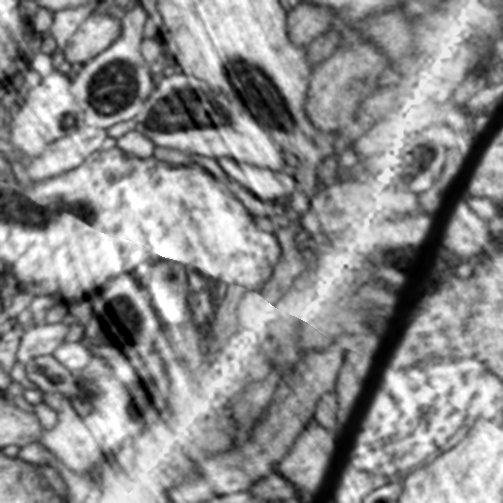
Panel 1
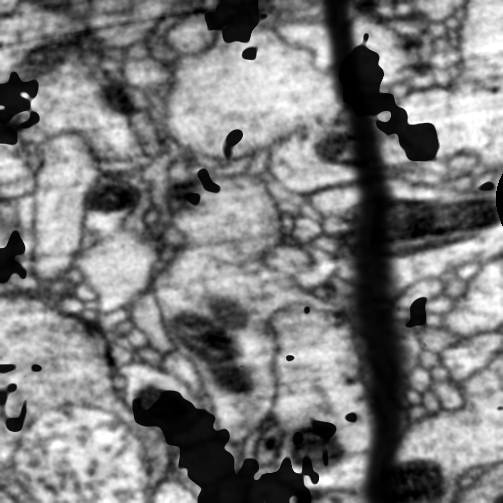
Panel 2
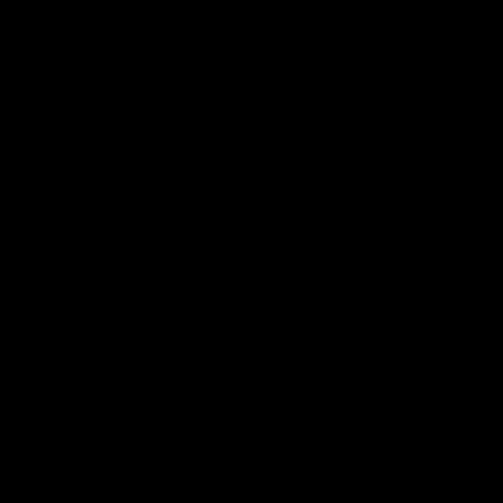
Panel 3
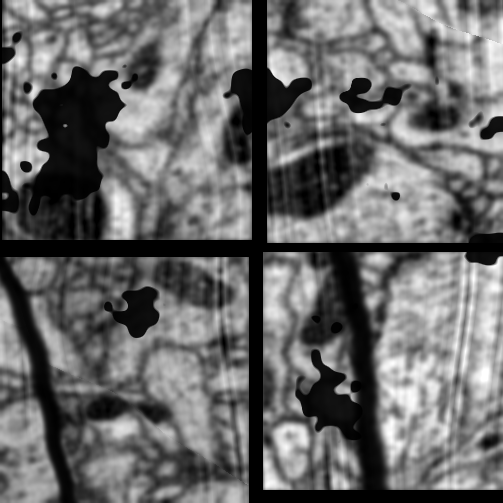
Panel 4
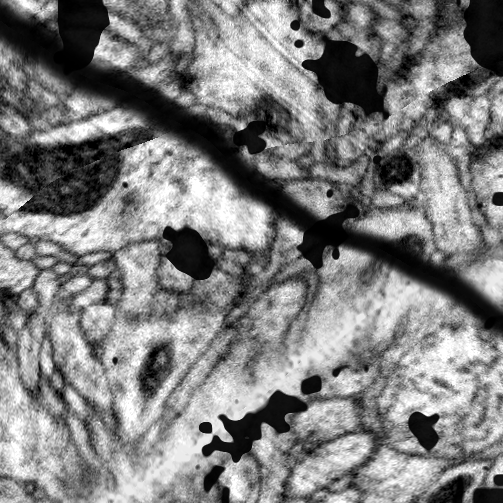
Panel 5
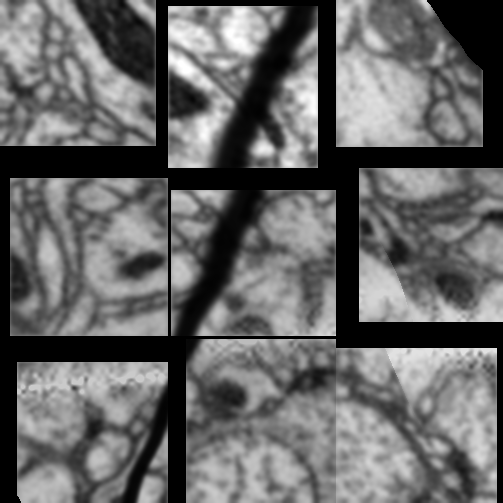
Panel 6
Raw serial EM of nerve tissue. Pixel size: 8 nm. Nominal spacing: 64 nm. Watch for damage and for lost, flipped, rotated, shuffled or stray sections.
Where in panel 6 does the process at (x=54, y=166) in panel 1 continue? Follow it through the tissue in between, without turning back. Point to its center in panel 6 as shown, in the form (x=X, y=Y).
(x=187, y=36)

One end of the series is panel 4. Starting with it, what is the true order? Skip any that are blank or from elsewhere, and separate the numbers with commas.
4, 2, 6, 5, 1

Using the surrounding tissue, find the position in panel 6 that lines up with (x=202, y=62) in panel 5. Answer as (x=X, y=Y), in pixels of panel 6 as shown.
(x=308, y=61)

